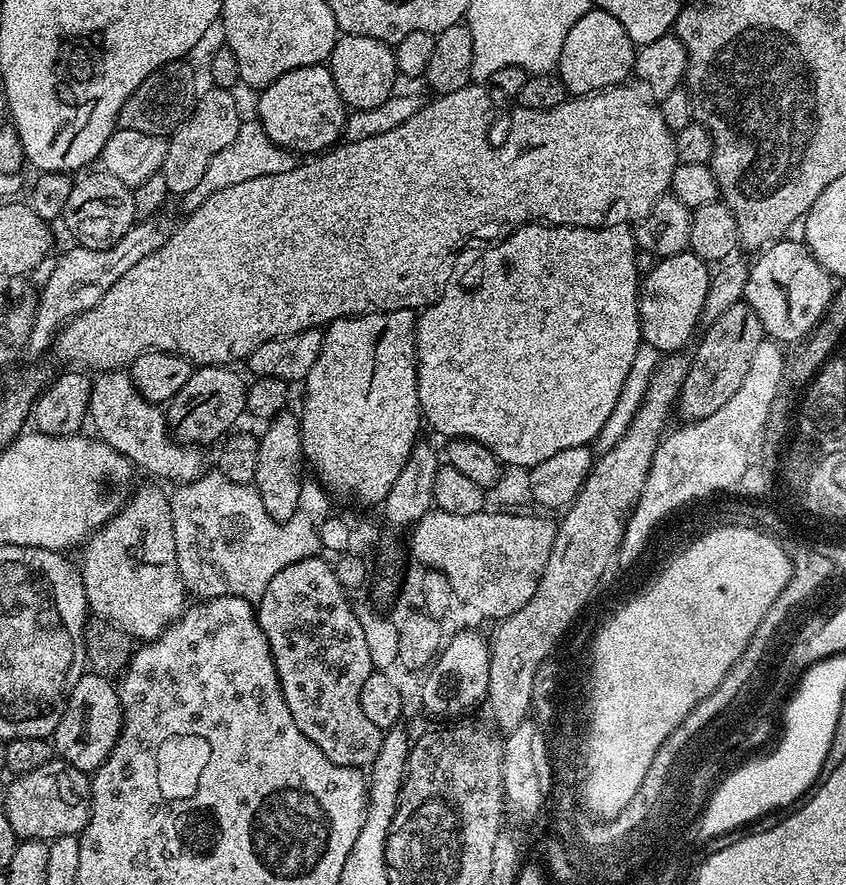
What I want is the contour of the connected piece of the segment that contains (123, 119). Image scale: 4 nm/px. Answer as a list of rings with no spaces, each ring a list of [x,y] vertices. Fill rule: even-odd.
[[[187,59],[176,60],[160,71],[152,72],[144,79],[142,86],[138,86],[134,94],[126,98],[120,111],[119,127],[138,130],[151,136],[171,136],[196,107],[198,97],[194,90],[193,73]]]

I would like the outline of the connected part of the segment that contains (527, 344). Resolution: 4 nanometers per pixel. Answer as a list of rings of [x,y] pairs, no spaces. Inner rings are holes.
[[[533,222],[509,232],[506,238],[491,246],[465,247],[455,257],[457,268],[453,270],[444,293],[437,300],[435,297],[419,313],[416,322],[416,389],[423,419],[427,423],[429,420],[444,438],[477,440],[485,444],[500,459],[501,465],[527,470],[536,464],[546,462],[546,458],[554,458],[554,454],[562,450],[591,445],[599,437],[606,418],[610,418],[610,410],[614,410],[618,394],[622,394],[626,374],[630,374],[630,366],[642,343],[642,276],[639,271],[636,273],[636,256],[638,257],[636,238],[628,224],[611,225],[608,228],[574,228]]]

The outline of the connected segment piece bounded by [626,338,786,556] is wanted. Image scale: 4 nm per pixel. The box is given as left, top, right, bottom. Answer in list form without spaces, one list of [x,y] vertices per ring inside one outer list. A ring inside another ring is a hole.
[[[765,338],[750,361],[746,382],[738,386],[738,394],[734,394],[734,398],[730,398],[722,410],[714,410],[714,414],[705,420],[685,423],[685,428],[677,432],[669,431],[661,439],[659,447],[655,449],[642,495],[633,506],[638,513],[633,517],[632,528],[629,528],[626,549],[629,556],[640,556],[645,551],[642,541],[657,517],[664,516],[664,513],[694,496],[732,483],[744,471],[749,447],[756,440],[757,432],[760,432],[760,424],[763,424],[768,411],[776,381],[781,377],[780,370],[786,365],[786,355],[780,348],[783,347],[779,343]]]

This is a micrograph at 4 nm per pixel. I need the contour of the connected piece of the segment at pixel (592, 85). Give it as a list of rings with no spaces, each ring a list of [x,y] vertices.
[[[593,7],[585,16],[578,18],[574,26],[570,26],[570,34],[566,34],[566,42],[562,46],[558,74],[569,93],[586,96],[602,92],[625,83],[633,75],[636,50],[637,45],[626,34],[622,22],[610,13]]]

